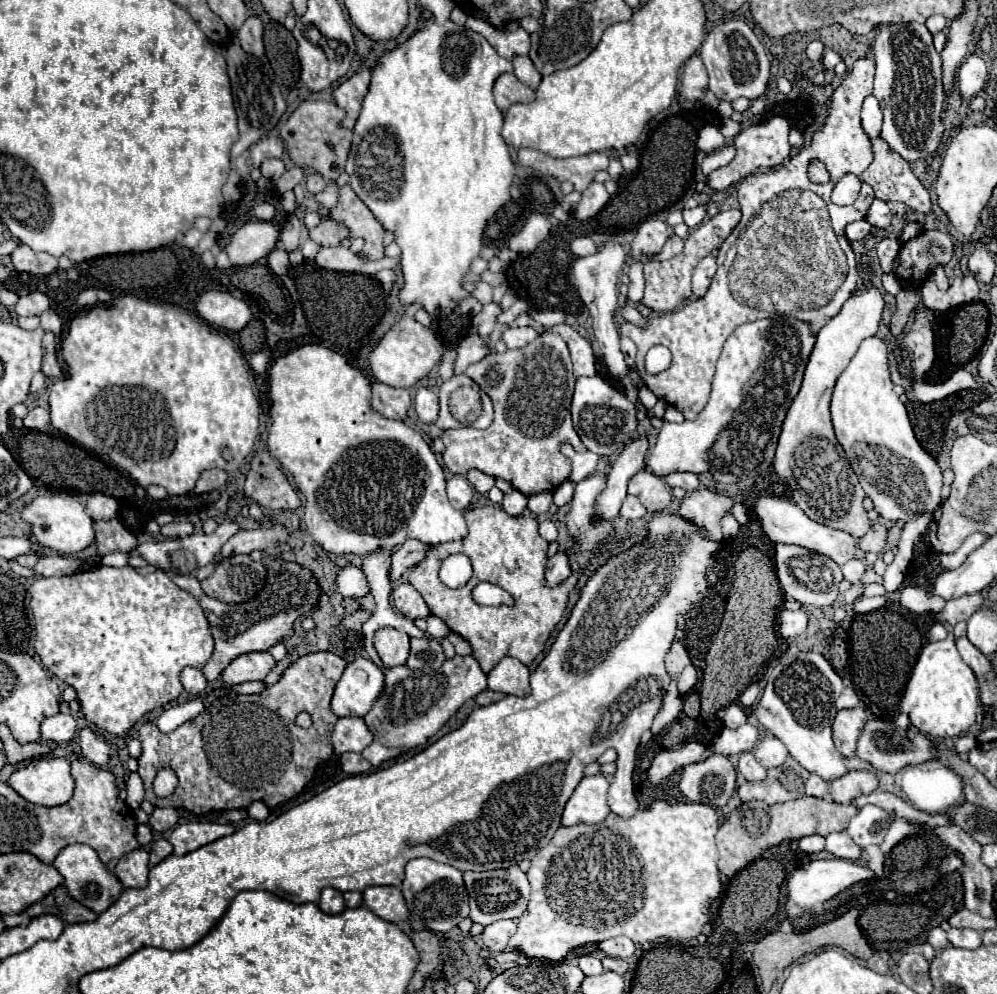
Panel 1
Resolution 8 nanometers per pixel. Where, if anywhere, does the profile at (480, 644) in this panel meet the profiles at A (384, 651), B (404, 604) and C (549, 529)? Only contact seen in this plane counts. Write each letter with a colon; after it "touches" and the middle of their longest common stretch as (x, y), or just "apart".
A: apart
B: touches (420, 595)
C: touches (542, 536)

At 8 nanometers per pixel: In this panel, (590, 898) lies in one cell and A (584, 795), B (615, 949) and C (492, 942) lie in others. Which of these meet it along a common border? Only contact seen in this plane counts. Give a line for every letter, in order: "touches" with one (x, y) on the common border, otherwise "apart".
A: touches (587, 823)
B: touches (617, 936)
C: touches (513, 934)

